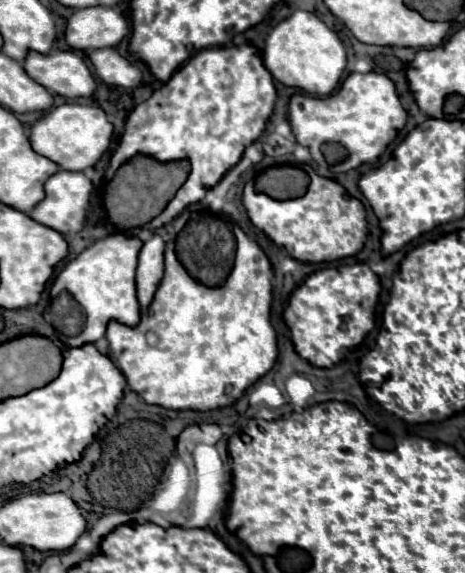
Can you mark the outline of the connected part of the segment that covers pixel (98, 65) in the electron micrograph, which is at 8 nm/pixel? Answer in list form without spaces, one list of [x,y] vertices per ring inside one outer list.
[[[105,47],[91,51],[91,63],[95,65],[95,73],[109,85],[119,87],[137,87],[143,79],[143,73],[129,59],[121,57],[117,49]]]

